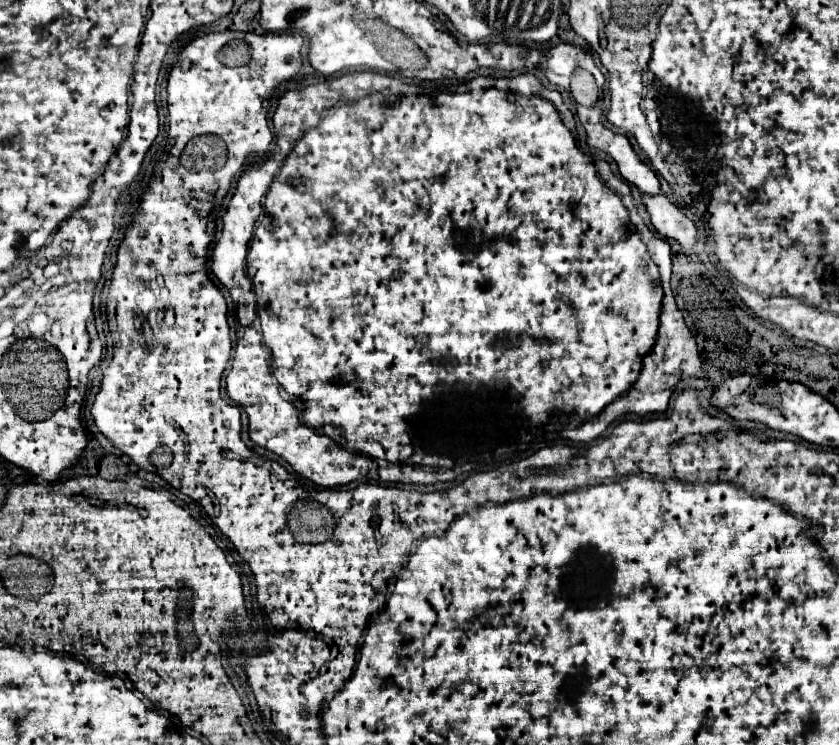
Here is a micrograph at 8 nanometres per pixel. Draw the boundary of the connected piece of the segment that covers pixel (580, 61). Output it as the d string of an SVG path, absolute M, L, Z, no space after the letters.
M558 44L558 46L550 48L550 50L546 50L544 56L546 56L546 62L542 66L544 76L552 84L556 84L556 86L560 86L564 90L570 88L570 78L572 78L574 70L578 70L578 68L588 70L596 78L598 86L604 84L604 74L594 64L592 54L588 50L584 50L584 48L570 46L570 44Z

